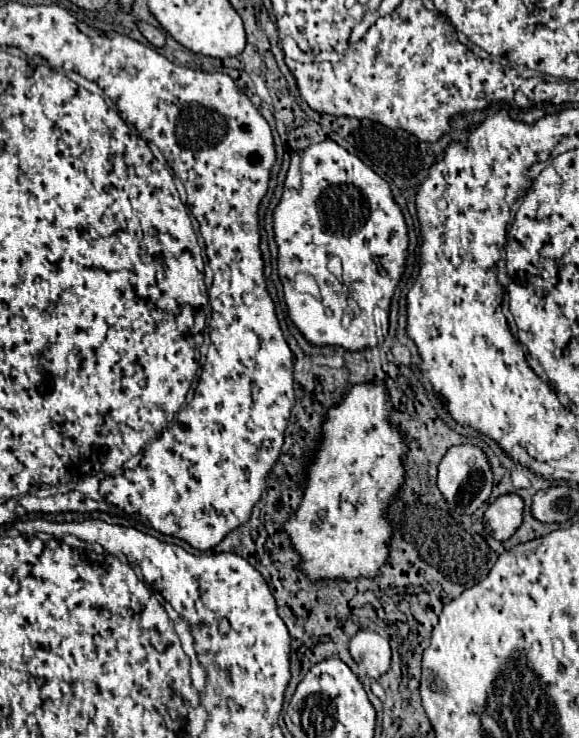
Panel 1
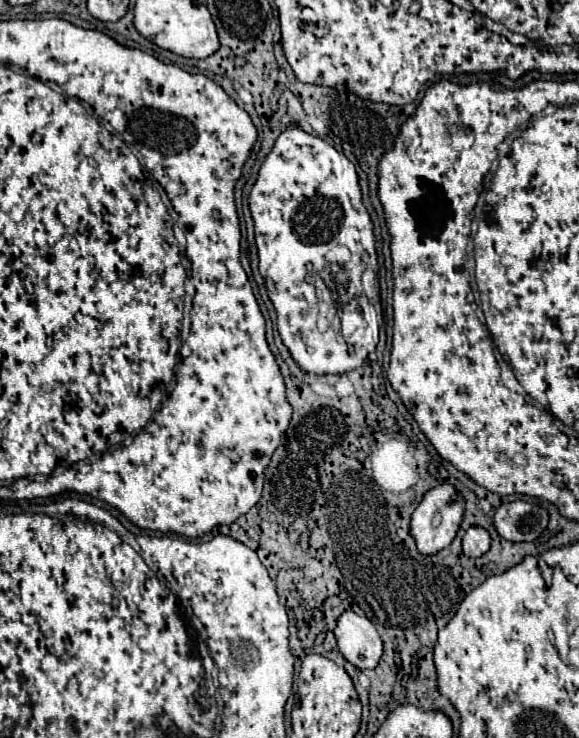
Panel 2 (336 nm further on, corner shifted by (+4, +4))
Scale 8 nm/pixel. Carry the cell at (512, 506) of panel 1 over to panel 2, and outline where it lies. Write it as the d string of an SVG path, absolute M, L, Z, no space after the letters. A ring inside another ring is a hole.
M471 526L463 536L463 550L469 556L481 556L489 550L491 536L483 526Z

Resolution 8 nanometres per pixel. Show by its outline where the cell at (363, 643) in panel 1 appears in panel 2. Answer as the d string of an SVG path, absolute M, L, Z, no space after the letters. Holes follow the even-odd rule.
M353 610L343 612L337 620L335 636L343 658L359 670L373 670L379 664L383 644L377 628L367 616L359 616Z

